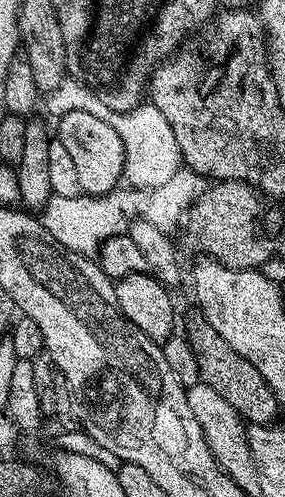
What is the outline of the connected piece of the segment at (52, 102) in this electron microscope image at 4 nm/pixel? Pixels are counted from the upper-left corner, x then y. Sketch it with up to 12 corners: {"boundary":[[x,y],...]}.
{"boundary":[[67,79],[45,98],[55,118],[88,111],[126,144],[124,181],[161,187],[183,164],[156,107],[112,111]]}

